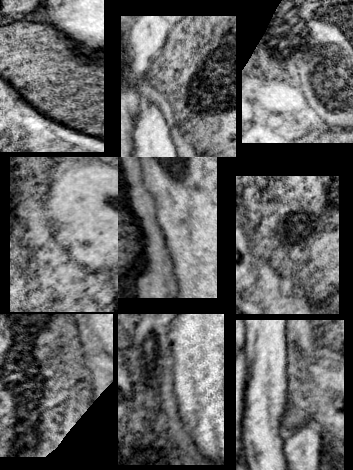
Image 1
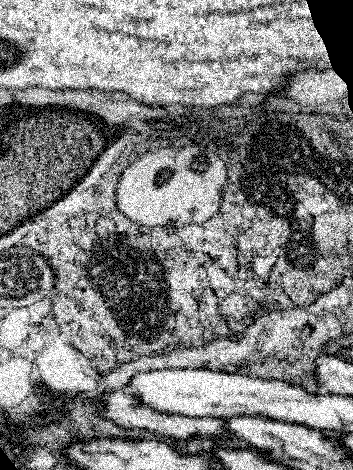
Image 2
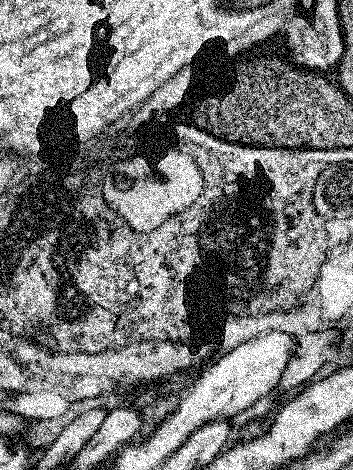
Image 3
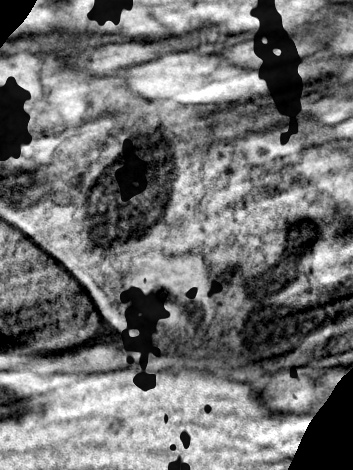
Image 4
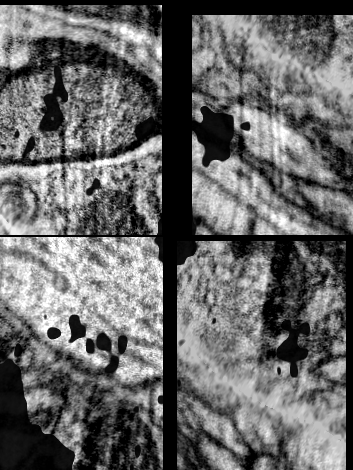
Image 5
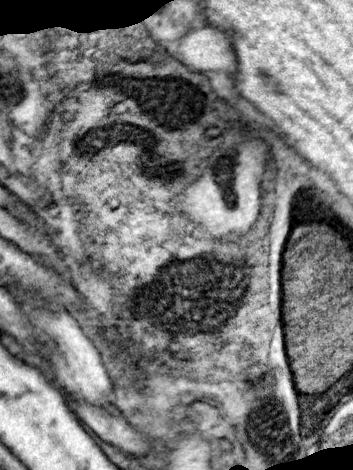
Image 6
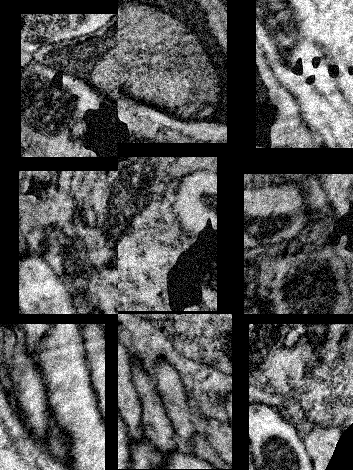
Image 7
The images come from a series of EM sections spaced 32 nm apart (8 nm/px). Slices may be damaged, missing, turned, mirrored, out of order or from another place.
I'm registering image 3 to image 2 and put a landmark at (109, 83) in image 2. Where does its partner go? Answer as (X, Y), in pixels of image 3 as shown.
(165, 70)

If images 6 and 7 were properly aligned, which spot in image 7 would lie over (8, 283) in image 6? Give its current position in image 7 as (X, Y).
(54, 393)

